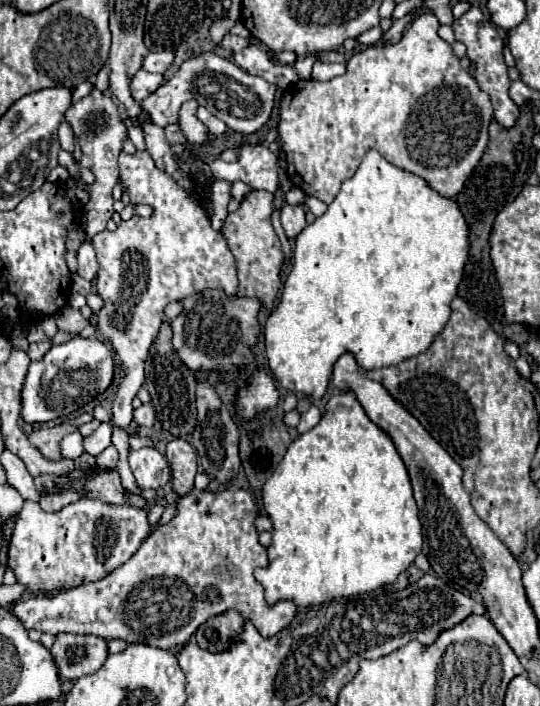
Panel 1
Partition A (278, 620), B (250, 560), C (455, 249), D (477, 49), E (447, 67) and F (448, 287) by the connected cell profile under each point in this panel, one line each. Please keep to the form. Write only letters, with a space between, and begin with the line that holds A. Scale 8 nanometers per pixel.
A B
C F
D
E

